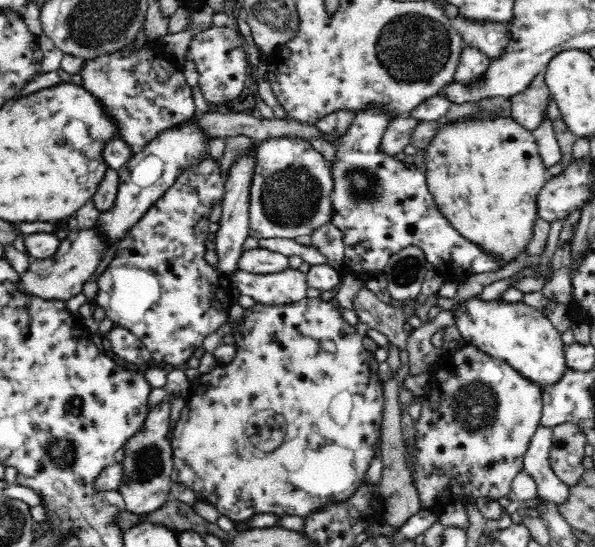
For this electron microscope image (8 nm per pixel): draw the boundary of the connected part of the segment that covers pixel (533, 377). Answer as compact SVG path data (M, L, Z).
M476 296L455 306L460 308L455 325L465 342L473 344L493 359L505 362L541 391L547 386L561 382L568 368L566 346L561 341L561 334L551 325L544 312L539 312L521 301L485 302L475 298Z

